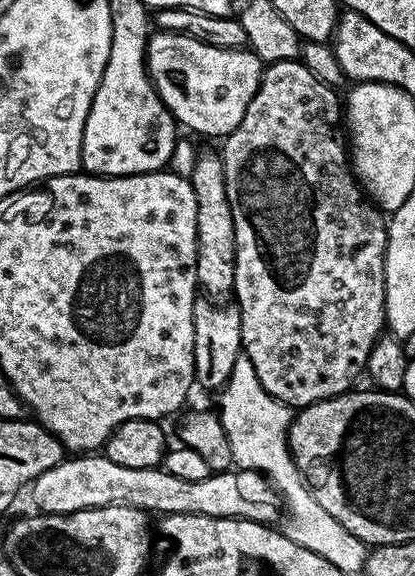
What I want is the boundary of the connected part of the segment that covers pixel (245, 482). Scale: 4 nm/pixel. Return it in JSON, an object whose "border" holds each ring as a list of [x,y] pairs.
{"border":[[[77,454],[62,460],[59,466],[39,474],[39,478],[33,480],[32,492],[34,502],[41,507],[38,509],[45,514],[64,514],[122,504],[142,508],[150,514],[199,514],[215,518],[233,516],[237,520],[257,520],[260,524],[272,525],[277,516],[277,504],[279,508],[278,493],[260,472],[214,472],[199,482],[187,482],[187,478],[175,478],[175,474],[161,466],[143,470],[118,466],[104,454]]]}

